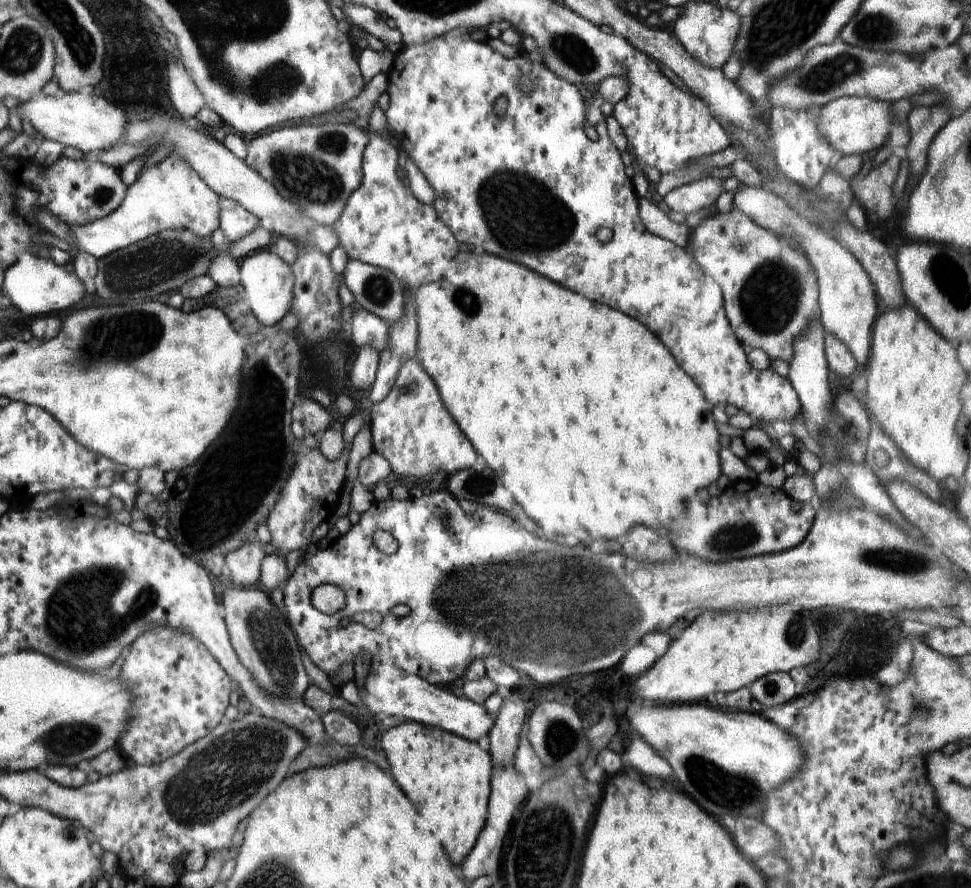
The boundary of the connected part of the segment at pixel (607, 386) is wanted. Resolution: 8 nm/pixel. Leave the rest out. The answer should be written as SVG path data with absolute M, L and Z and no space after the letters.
M470 250L458 251L450 260L446 276L442 276L440 280L426 281L415 290L414 295L418 325L414 358L438 386L440 398L449 415L462 428L466 438L472 442L474 450L486 460L488 468L492 468L498 474L504 488L524 508L528 518L540 524L547 540L559 544L565 543L563 539L567 536L576 536L582 542L588 538L610 540L624 536L634 524L644 524L648 528L660 526L662 530L668 530L672 506L680 506L684 502L694 500L698 488L710 484L721 475L718 430L710 412L712 406L708 406L700 388L676 364L676 360L662 346L662 342L658 342L656 336L650 330L646 330L646 326L632 320L630 316L626 318L622 316L622 312L592 302L586 296L578 296L576 292L570 292L516 262L502 260L486 252L472 254Z

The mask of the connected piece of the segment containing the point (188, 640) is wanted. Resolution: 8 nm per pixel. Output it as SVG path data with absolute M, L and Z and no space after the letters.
M170 626L151 628L131 644L130 652L121 666L119 680L131 689L133 711L129 725L118 739L118 750L128 763L146 766L161 763L178 754L183 748L214 730L216 724L224 722L224 711L229 705L228 696L233 687L231 678L202 641Z

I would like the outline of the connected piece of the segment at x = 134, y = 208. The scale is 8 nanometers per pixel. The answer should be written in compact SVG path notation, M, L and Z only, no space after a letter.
M173 153L144 169L127 188L125 200L112 214L87 225L70 226L78 240L74 252L104 258L164 229L190 229L197 237L208 238L219 227L219 200L219 194L205 183L186 157Z

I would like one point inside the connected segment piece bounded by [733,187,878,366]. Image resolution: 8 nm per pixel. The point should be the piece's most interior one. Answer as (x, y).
(847, 300)

